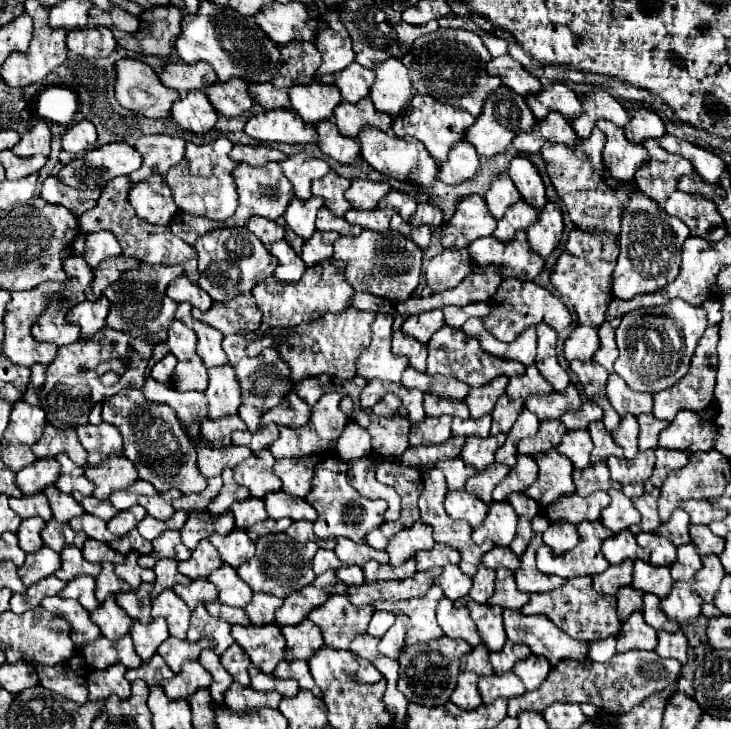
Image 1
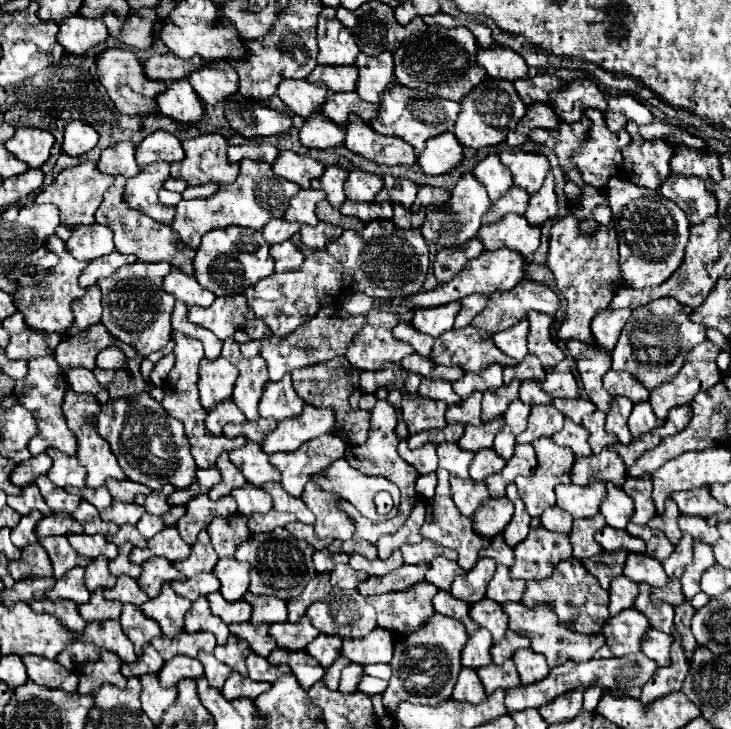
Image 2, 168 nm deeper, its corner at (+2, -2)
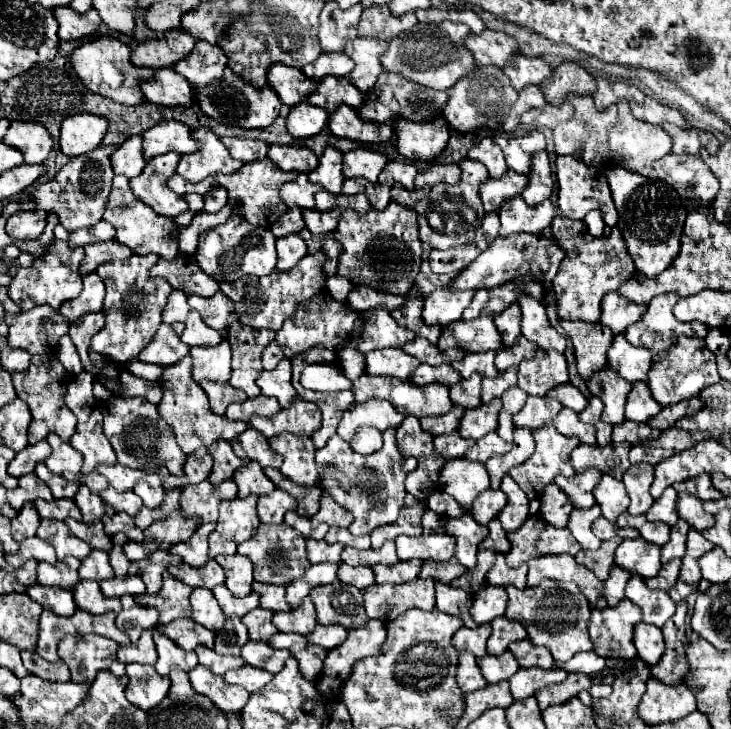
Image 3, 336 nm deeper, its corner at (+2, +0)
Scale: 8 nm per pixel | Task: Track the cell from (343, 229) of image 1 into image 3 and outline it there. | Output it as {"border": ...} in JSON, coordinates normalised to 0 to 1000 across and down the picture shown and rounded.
{"border":[[[446,259],[432,265],[432,287],[435,289],[449,289],[449,287],[457,287],[457,284],[460,284],[460,270],[454,265],[449,265]]]}

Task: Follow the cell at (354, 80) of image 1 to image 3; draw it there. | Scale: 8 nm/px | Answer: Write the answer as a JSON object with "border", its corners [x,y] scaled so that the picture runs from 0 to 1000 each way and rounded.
{"border":[[[440,73],[432,86],[424,86],[413,95],[424,108],[443,108],[449,103],[457,106],[476,106],[482,97],[482,84],[476,81],[473,73]]]}

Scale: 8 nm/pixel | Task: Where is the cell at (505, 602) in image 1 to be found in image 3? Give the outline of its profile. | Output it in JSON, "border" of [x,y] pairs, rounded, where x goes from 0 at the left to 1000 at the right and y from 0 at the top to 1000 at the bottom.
{"border":[[[679,761],[679,772],[673,775],[673,781],[668,783],[665,794],[670,802],[706,802],[709,808],[720,805],[720,786],[722,778],[711,775],[709,781],[698,781],[689,770],[689,761]]]}

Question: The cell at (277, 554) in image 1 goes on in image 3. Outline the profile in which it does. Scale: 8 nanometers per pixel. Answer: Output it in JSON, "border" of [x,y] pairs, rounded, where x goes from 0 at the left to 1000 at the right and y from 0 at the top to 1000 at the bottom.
{"border":[[[391,717],[386,720],[356,720],[350,734],[326,748],[326,759],[337,761],[347,772],[347,797],[364,802],[397,802],[399,797],[416,791],[424,770],[419,764],[419,742]]]}

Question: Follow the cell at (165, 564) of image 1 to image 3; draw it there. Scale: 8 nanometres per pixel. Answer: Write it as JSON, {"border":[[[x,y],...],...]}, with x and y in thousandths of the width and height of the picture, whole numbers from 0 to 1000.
{"border":[[[205,764],[194,767],[189,772],[181,772],[181,778],[178,778],[178,789],[189,789],[200,800],[200,813],[216,813],[216,808],[222,802],[222,783],[224,783],[224,778],[213,775]]]}

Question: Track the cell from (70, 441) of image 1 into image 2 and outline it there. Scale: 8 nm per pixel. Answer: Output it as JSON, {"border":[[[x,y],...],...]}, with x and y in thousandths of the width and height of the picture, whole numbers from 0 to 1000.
{"border":[[[63,487],[60,492],[44,492],[41,495],[41,509],[30,523],[22,523],[19,542],[27,556],[33,556],[38,564],[44,564],[49,583],[52,583],[52,597],[38,608],[38,616],[44,624],[60,621],[66,613],[77,613],[79,619],[90,624],[104,624],[104,597],[93,588],[90,572],[85,567],[85,547],[90,536],[90,523],[82,512],[82,503],[71,487]]]}

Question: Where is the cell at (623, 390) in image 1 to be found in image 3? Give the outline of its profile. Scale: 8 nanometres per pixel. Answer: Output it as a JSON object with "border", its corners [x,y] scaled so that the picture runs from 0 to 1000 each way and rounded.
{"border":[[[843,460],[837,476],[832,479],[832,503],[848,512],[862,525],[881,523],[886,525],[886,506],[892,501],[892,487],[886,479],[865,476],[854,460]]]}

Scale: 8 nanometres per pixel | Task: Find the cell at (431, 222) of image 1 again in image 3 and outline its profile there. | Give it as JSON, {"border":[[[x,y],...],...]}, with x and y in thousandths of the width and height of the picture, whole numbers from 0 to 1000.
{"border":[[[588,226],[580,237],[569,240],[566,259],[594,257],[596,251],[624,254],[629,248],[629,229],[627,226]]]}

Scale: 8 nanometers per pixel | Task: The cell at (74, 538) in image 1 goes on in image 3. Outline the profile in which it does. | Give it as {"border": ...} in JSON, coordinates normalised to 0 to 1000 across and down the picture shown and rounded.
{"border":[[[74,684],[68,690],[63,687],[47,687],[49,701],[57,712],[79,712],[88,715],[93,709],[101,709],[104,715],[112,715],[109,698],[104,698],[104,693],[98,690],[98,684]]]}

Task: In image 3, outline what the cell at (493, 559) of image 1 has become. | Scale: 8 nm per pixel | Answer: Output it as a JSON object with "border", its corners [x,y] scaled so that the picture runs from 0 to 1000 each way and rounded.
{"border":[[[673,712],[673,715],[668,717],[668,726],[670,726],[670,731],[668,731],[668,737],[657,745],[657,753],[673,753],[673,756],[679,756],[679,759],[695,761],[698,748],[695,748],[695,737],[692,737],[692,728],[687,726],[684,715],[681,715],[681,712]]]}

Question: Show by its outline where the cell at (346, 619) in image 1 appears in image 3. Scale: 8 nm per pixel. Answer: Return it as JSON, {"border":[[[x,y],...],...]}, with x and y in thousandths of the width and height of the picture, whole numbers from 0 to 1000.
{"border":[[[457,797],[443,805],[430,805],[424,819],[432,830],[438,857],[471,857],[473,863],[490,863],[503,852],[495,811],[482,802]]]}

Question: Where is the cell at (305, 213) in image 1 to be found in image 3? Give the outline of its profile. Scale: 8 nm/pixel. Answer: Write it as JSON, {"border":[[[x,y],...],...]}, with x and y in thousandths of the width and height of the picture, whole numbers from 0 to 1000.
{"border":[[[410,237],[405,248],[386,254],[383,270],[394,284],[410,284],[410,287],[432,287],[430,284],[430,265],[438,262],[440,254],[430,254],[421,248],[421,240]]]}

